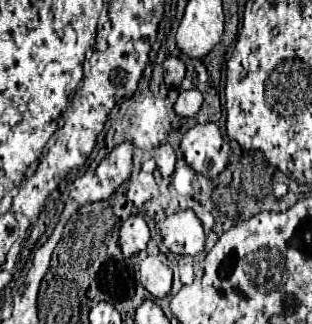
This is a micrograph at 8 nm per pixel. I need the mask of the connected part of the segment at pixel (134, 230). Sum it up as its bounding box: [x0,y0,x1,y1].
[119,214,149,256]

